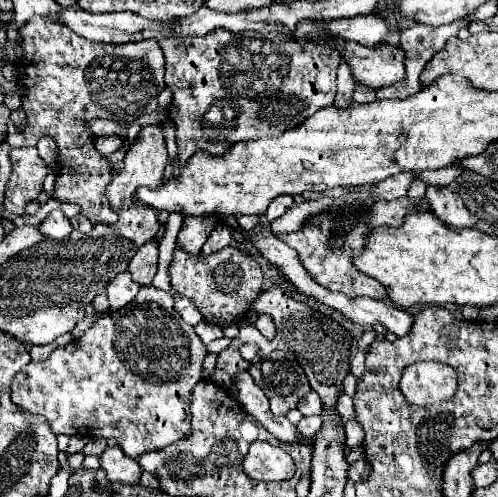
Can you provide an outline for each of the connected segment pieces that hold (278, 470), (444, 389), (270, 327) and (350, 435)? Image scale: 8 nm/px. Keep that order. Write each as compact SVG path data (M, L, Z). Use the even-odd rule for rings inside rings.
M252 443L242 465L244 473L256 481L284 481L294 473L294 461L284 459L284 451L268 443Z
M414 363L404 369L400 389L406 401L414 405L440 403L452 397L456 375L452 373L452 367L442 363Z
M258 313L258 319L256 319L254 327L256 327L256 329L258 329L266 339L272 339L272 337L274 337L274 333L276 333L274 323L272 323L272 317L270 317L270 315L266 315L266 313Z
M346 421L346 445L348 447L360 447L364 439L364 431L356 421Z

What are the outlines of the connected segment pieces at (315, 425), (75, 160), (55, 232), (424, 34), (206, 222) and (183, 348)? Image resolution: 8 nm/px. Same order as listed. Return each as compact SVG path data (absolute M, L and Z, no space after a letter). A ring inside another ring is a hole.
M302 417L302 421L298 423L298 431L304 433L304 437L314 437L314 433L318 433L322 427L322 421L318 417Z
M36 17L36 19L32 19L24 29L22 29L22 33L20 33L20 45L22 45L22 49L24 49L24 57L18 61L18 65L16 65L16 81L18 81L18 85L20 87L24 87L26 89L26 95L24 95L24 99L22 99L22 109L24 109L24 113L26 113L26 119L28 119L28 127L24 129L24 131L20 131L18 135L8 135L6 137L6 143L10 145L10 147L28 147L28 145L36 145L38 143L38 139L40 139L40 135L50 135L54 141L56 141L56 145L58 145L58 163L62 165L62 169L58 169L58 175L56 175L56 189L54 189L54 199L60 199L60 201L68 201L68 203L76 203L76 205L80 205L82 207L82 213L92 221L92 223L98 223L98 221L108 221L108 223L112 223L112 221L116 221L116 213L112 213L112 209L110 209L110 203L108 203L108 199L106 199L106 187L108 187L108 183L112 181L112 175L110 175L110 163L108 163L108 159L106 157L102 157L96 149L94 149L94 135L92 133L88 133L88 123L92 121L92 119L98 119L98 117L102 117L102 119L112 119L114 121L121 121L126 124L133 123L136 119L143 115L150 115L152 111L156 111L156 107L158 107L158 95L160 95L160 91L166 87L166 83L164 83L164 63L166 63L166 59L164 59L164 53L162 53L162 49L160 49L160 45L158 45L158 41L156 39L148 39L148 41L138 41L138 43L124 43L124 45L100 45L100 43L96 43L96 41L88 41L88 39L84 39L84 37L80 37L80 35L76 35L76 33L72 33L66 25L56 25L56 23L50 23L50 21L44 21L42 17ZM132 116L133 122L127 123L127 117Z
M52 211L38 229L52 239L64 239L68 233L72 233L70 219L62 211Z
M470 15L462 17L454 23L448 23L444 27L426 27L426 25L410 25L402 31L399 46L405 52L404 81L400 81L396 87L384 87L376 91L378 99L404 99L408 95L414 95L422 89L420 74L430 57L434 57L450 37L456 37L462 27L470 23Z
M184 217L176 245L192 255L198 255L208 233L216 227L216 217Z
M142 287L126 307L96 321L80 339L58 347L46 361L30 363L16 373L10 385L12 403L20 409L42 415L54 435L78 435L88 439L114 439L126 457L138 459L144 453L164 449L192 433L190 429L190 395L202 379L202 363L206 345L194 333L192 325L184 323L174 313L174 299L156 287Z

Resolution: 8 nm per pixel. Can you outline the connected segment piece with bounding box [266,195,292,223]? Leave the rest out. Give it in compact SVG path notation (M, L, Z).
M280 195L280 197L276 197L272 203L270 203L270 207L268 207L268 211L266 211L266 219L272 223L272 221L276 221L278 217L282 217L282 213L286 213L286 209L292 205L292 197L290 195Z

